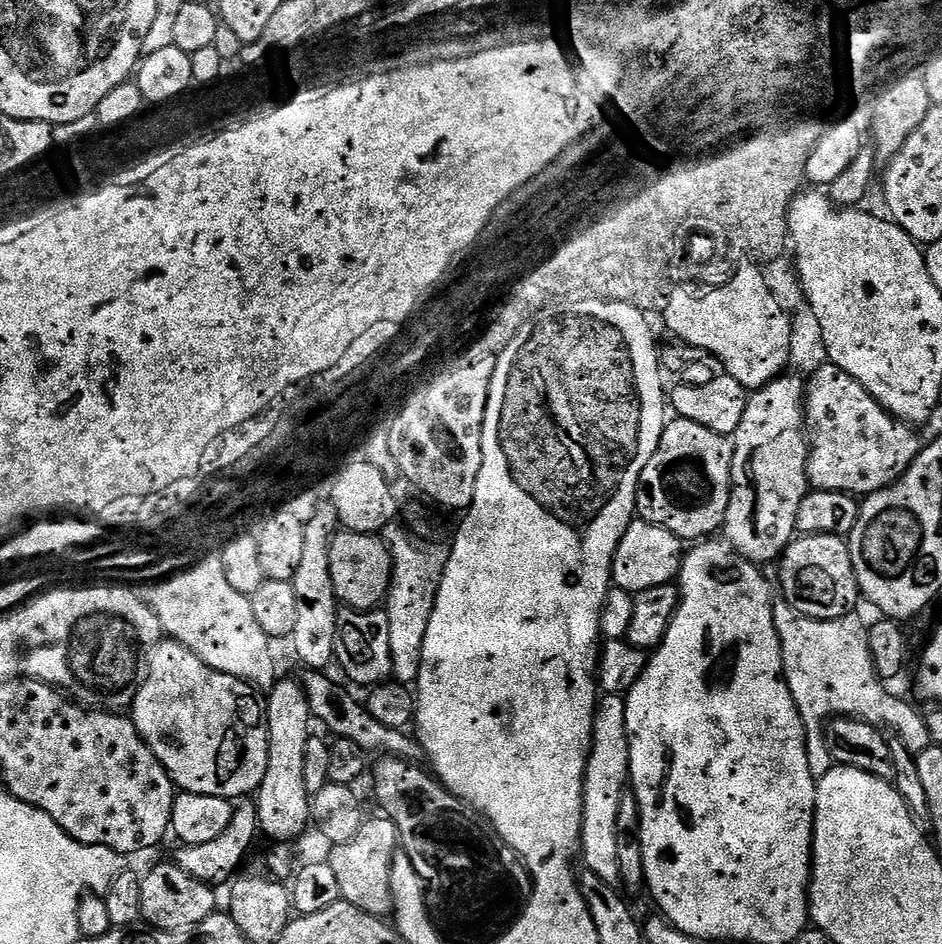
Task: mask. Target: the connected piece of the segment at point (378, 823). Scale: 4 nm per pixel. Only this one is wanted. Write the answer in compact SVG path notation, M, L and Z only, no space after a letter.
M365 819L363 826L346 842L335 845L326 856L326 863L334 866L338 890L343 903L352 904L371 916L387 917L392 907L392 859L398 855L398 833L394 821Z

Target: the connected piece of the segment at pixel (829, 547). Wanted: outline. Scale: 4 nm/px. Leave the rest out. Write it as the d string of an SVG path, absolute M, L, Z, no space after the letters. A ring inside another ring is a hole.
M797 535L784 549L778 567L783 599L803 616L815 620L837 620L840 616L849 615L855 609L852 607L856 600L861 599L845 537Z

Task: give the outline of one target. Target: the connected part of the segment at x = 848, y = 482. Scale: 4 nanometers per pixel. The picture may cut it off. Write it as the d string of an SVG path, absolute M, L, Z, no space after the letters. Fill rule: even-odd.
M831 362L824 363L807 377L804 415L810 437L808 482L821 492L847 492L857 498L867 498L878 490L895 485L922 451L920 436L916 433L919 431L913 425L891 416L858 381L846 374L846 370Z

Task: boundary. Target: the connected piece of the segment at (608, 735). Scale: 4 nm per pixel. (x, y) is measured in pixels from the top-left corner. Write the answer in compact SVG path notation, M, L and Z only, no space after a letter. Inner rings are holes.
M604 694L599 697L596 721L592 727L592 752L584 771L584 829L580 832L583 867L612 888L618 888L621 870L618 866L618 810L630 784L630 746L626 726L625 697Z

